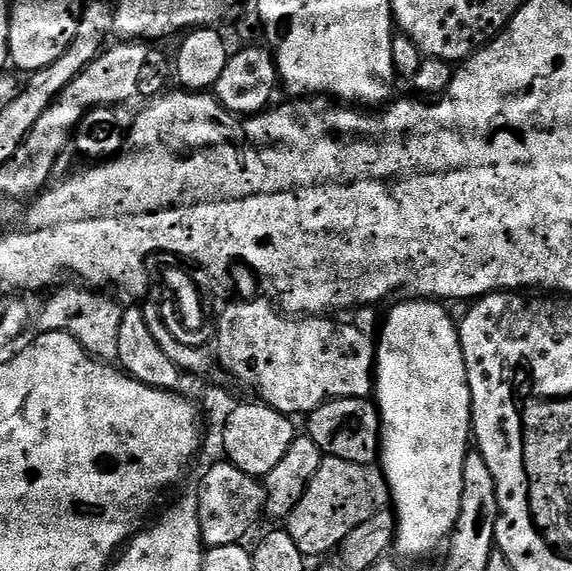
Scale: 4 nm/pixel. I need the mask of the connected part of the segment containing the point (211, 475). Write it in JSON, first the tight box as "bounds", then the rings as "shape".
{"bounds":[198,460,264,547],"shape":[[[221,460],[206,470],[198,486],[198,519],[202,525],[202,541],[207,547],[239,544],[264,514],[264,486],[259,479],[240,472],[229,460]]]}

